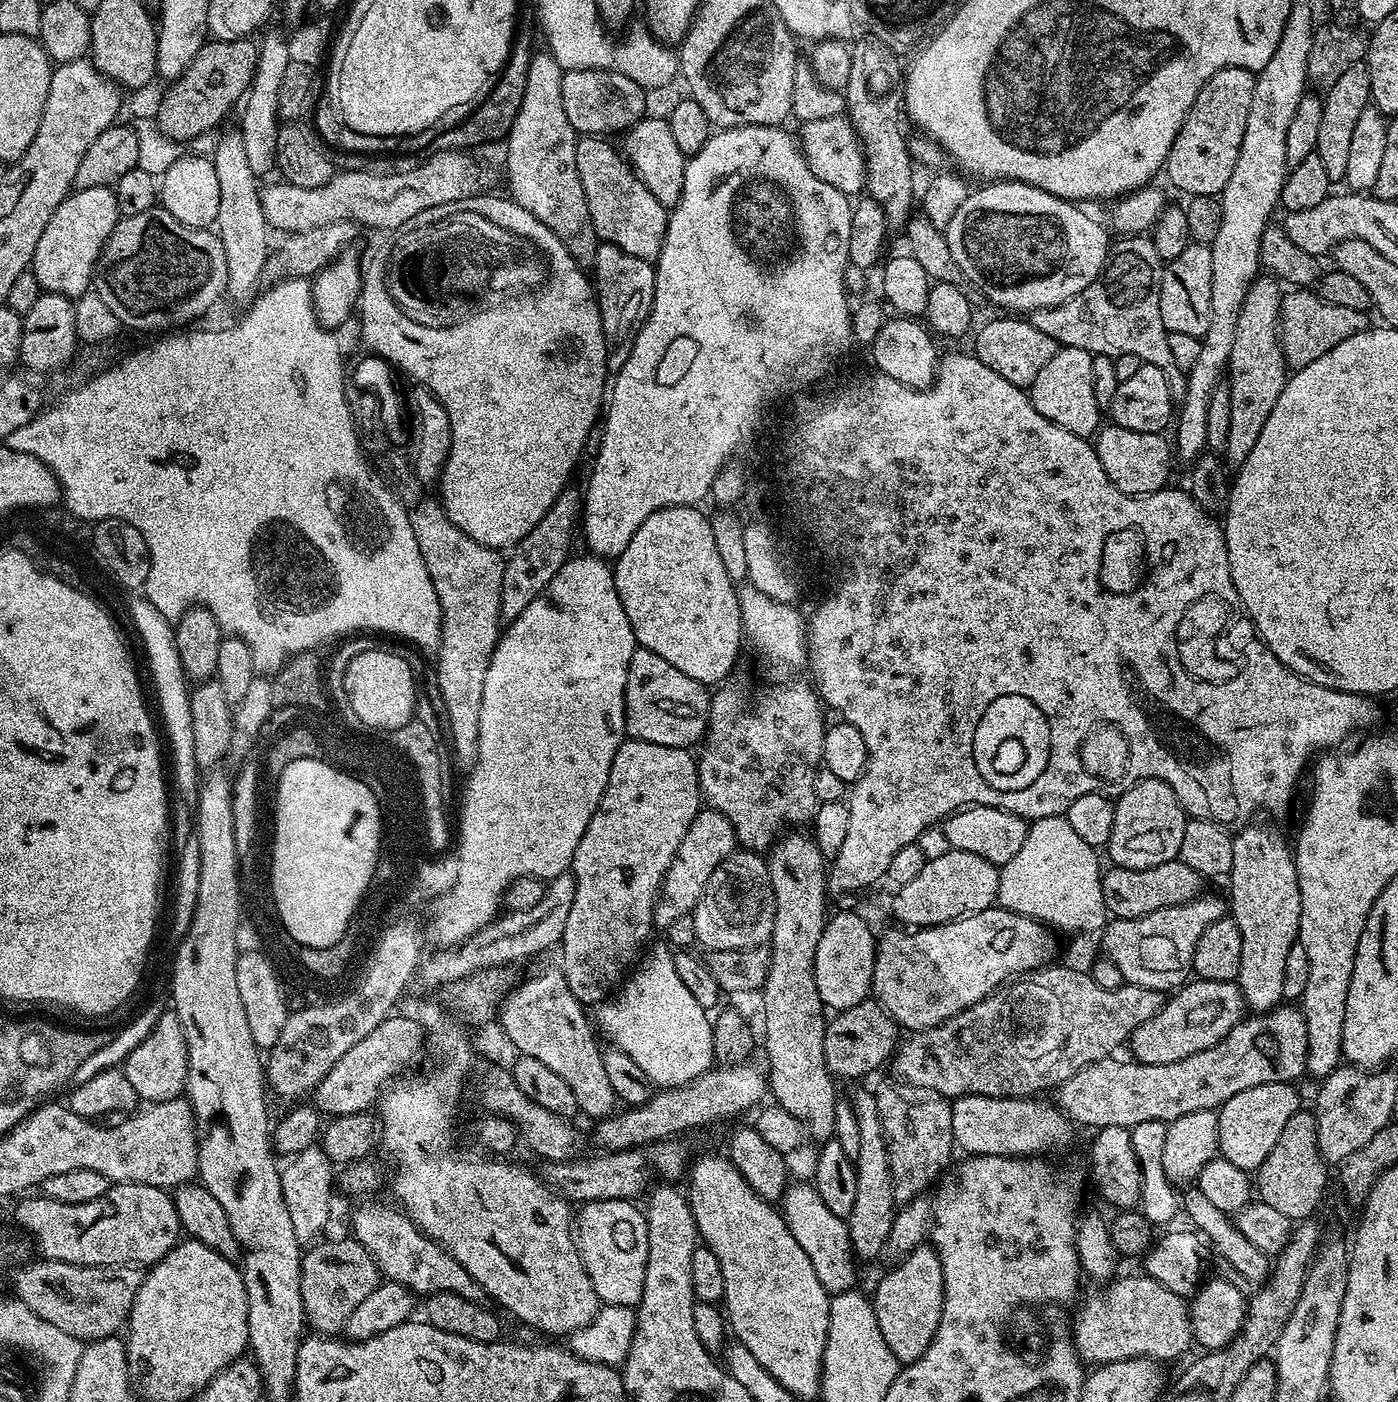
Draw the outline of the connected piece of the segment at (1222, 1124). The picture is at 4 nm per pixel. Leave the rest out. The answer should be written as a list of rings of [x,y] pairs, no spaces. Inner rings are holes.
[[[1267,1084],[1234,1094],[1230,1102],[1218,1109],[1219,1155],[1244,1172],[1255,1173],[1262,1162],[1266,1162],[1266,1154],[1274,1150],[1274,1142],[1278,1142],[1278,1134],[1282,1134],[1282,1126],[1286,1126],[1286,1122],[1301,1111],[1300,1096],[1294,1089],[1292,1084]]]

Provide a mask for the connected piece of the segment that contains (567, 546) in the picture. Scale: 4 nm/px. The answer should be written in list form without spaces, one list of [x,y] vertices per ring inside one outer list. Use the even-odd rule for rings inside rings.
[[[566,486],[558,494],[554,506],[542,514],[542,518],[518,543],[507,553],[505,573],[502,577],[501,617],[505,621],[518,618],[518,614],[534,602],[534,598],[545,595],[560,567],[570,559],[572,535],[577,535],[578,525],[582,520],[581,489]]]

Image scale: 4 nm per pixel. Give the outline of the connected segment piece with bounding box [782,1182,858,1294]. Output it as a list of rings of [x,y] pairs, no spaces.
[[[789,1183],[782,1197],[783,1204],[784,1221],[788,1223],[790,1234],[794,1234],[798,1246],[802,1246],[802,1250],[806,1250],[806,1258],[810,1258],[810,1262],[814,1266],[814,1274],[818,1274],[818,1282],[822,1282],[822,1286],[829,1294],[853,1291],[857,1287],[858,1257],[852,1251],[852,1239],[848,1233],[845,1217],[830,1214],[826,1202],[822,1202],[822,1198],[816,1193],[816,1189],[811,1183]]]

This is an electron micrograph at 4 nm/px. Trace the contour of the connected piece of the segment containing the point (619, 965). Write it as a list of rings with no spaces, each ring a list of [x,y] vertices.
[[[631,738],[625,739],[618,754],[614,754],[606,790],[590,818],[590,826],[586,826],[586,834],[582,834],[582,842],[578,842],[578,850],[574,850],[570,869],[576,879],[574,906],[570,906],[564,939],[558,945],[558,967],[566,978],[566,986],[570,986],[570,994],[582,1006],[599,1006],[609,999],[649,943],[648,931],[654,928],[652,906],[660,882],[682,838],[686,838],[690,822],[694,822],[702,807],[696,761],[697,757],[687,748],[658,746]]]

